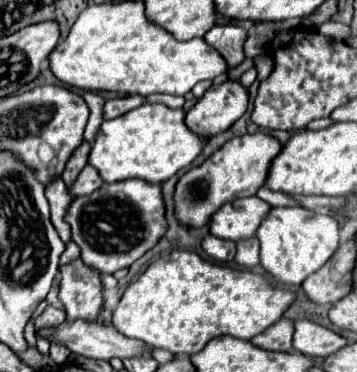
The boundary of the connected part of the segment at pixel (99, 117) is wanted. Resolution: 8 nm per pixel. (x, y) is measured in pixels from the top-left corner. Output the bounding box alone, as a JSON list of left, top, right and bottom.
[85,92,105,138]

